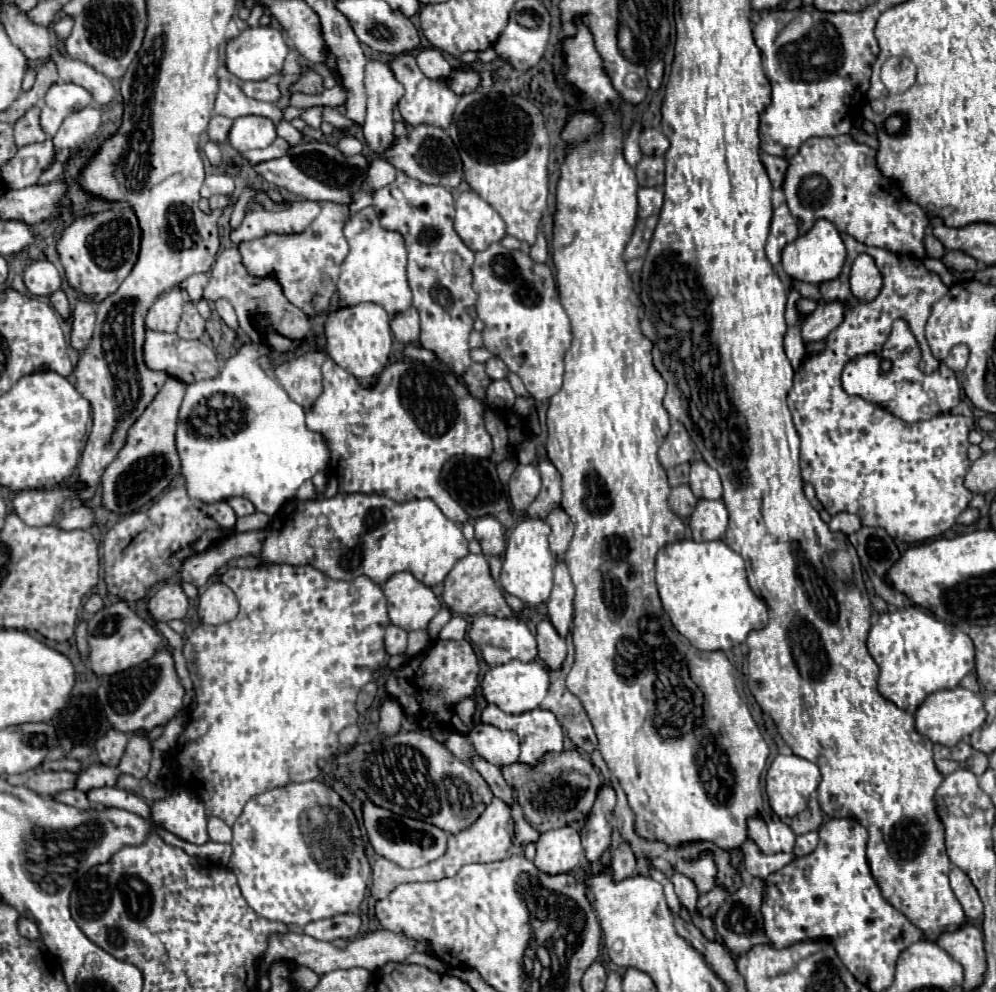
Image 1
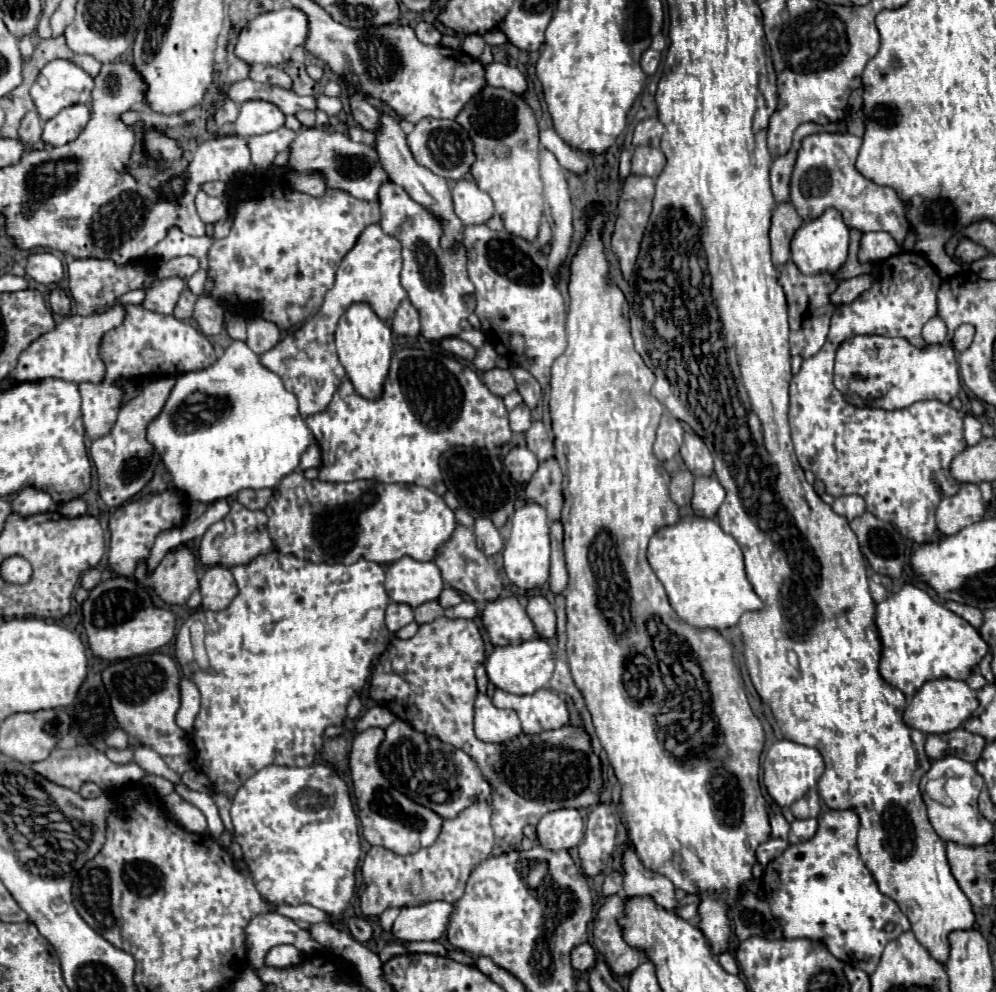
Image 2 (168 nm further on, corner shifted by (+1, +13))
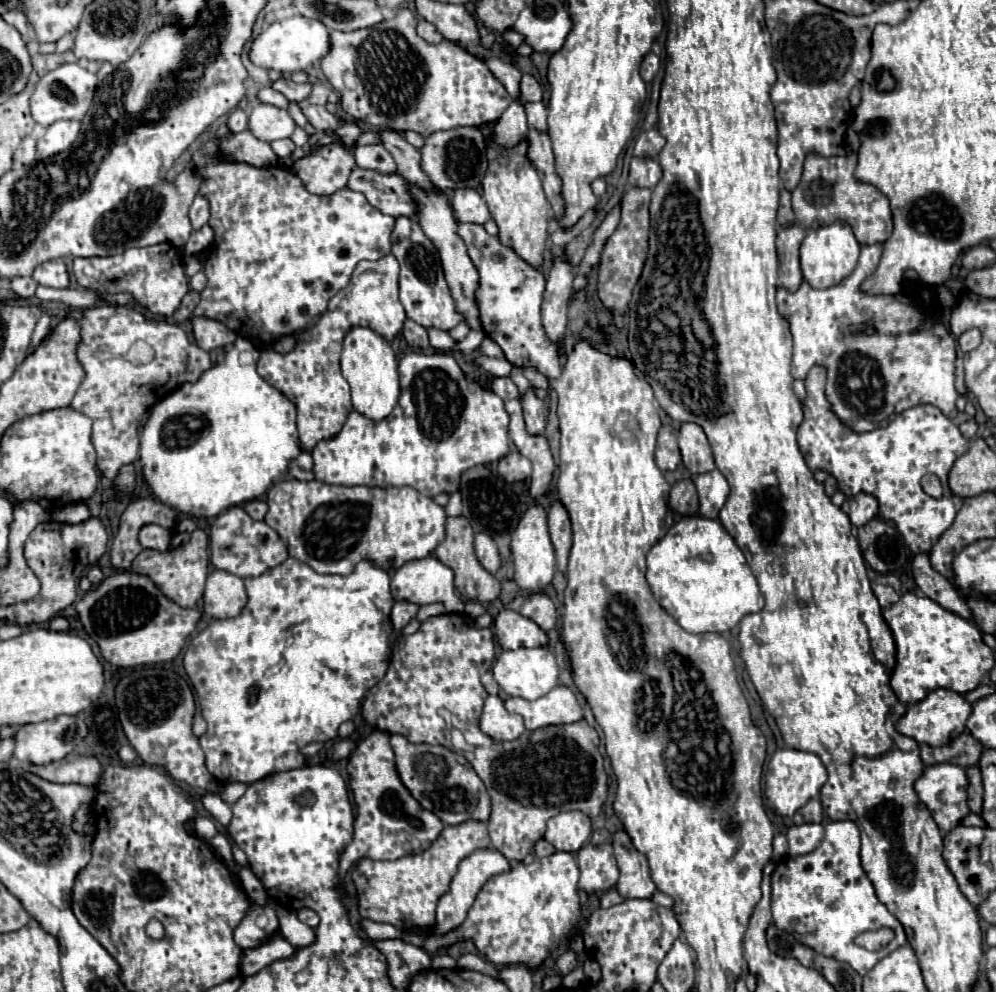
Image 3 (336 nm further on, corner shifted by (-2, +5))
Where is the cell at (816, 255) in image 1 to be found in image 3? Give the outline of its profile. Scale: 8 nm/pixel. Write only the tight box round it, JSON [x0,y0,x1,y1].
[801,222,859,288]

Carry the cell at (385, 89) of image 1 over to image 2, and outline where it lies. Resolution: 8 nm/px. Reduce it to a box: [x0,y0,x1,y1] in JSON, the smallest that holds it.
[374,112,464,248]

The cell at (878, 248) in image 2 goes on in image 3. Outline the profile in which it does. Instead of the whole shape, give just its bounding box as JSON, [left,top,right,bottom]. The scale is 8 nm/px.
[777,244,959,432]

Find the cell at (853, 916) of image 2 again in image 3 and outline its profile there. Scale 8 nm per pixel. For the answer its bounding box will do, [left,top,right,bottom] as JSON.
[771,820,907,976]

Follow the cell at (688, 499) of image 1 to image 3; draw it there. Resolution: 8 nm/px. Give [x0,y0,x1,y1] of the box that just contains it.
[669,480,699,516]

